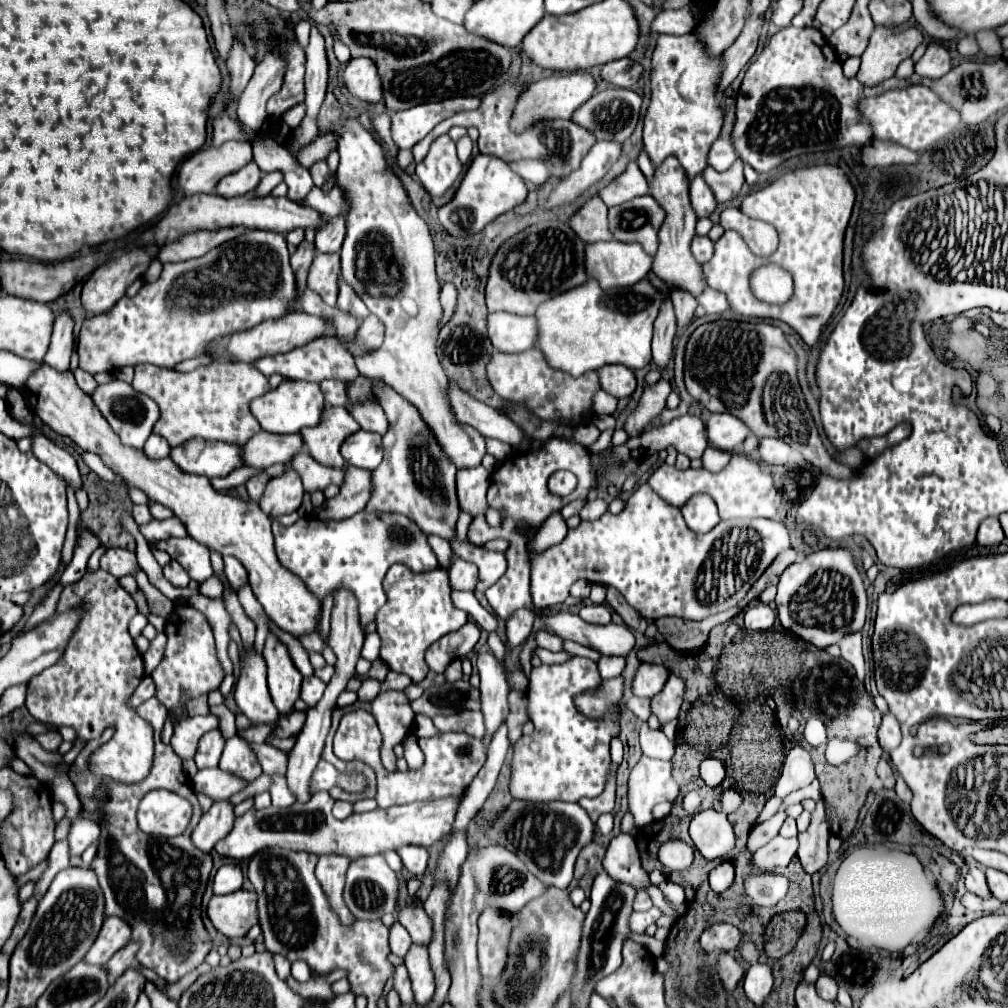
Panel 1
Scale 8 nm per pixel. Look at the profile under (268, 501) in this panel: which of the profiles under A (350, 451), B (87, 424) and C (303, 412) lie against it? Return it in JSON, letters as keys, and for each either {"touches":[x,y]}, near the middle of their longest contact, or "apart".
{"A":"apart","B":{"touches":[263,511]},"C":"apart"}

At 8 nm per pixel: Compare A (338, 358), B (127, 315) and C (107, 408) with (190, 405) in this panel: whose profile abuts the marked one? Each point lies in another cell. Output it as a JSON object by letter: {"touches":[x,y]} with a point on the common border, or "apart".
{"A":{"touches":[260,370]},"B":{"touches":[155,364]},"C":{"touches":[153,400]}}

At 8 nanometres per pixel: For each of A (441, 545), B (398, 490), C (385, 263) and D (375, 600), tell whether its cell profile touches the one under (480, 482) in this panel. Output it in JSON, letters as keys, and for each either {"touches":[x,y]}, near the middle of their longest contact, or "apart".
{"A":"apart","B":{"touches":[457,497]},"C":{"touches":[468,468]},"D":"apart"}

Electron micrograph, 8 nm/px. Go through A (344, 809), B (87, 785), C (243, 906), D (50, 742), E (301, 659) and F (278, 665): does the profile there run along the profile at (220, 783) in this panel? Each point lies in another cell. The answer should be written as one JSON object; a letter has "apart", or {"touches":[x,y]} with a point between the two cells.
{"A":"apart","B":{"touches":[193,787]},"C":"apart","D":"apart","E":"apart","F":"apart"}

